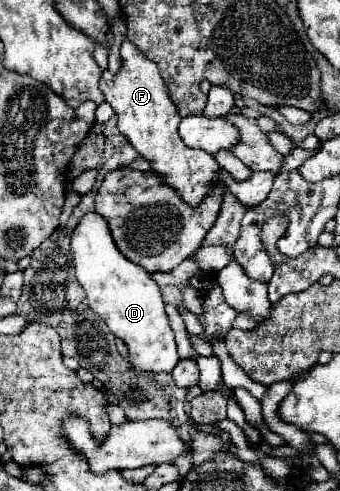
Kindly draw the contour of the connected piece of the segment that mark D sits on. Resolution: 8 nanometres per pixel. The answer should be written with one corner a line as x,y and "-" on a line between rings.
90,212
74,228
72,254
76,278
88,294
90,308
108,324
112,334
128,346
128,362
136,374
144,372
172,372
180,356
176,352
174,332
164,310
164,300
158,284
150,278
142,266
126,260
118,254
118,248
110,236
108,224
102,222
100,214

